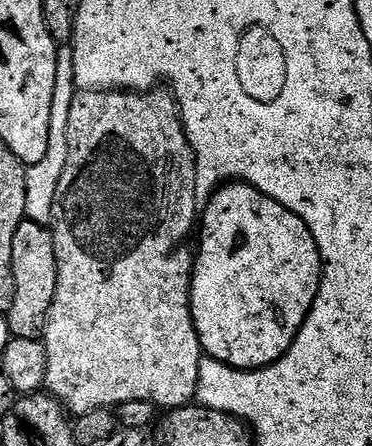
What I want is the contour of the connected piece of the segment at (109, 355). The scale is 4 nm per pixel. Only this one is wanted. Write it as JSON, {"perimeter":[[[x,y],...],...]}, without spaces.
{"perimeter":[[[155,88],[150,92],[79,90],[76,93],[69,111],[67,167],[61,173],[60,183],[57,184],[56,200],[49,223],[55,235],[57,292],[53,296],[53,304],[49,308],[41,339],[47,349],[46,393],[56,398],[72,415],[117,408],[129,400],[149,400],[164,411],[176,410],[178,406],[189,406],[196,401],[199,369],[205,355],[191,315],[193,254],[192,251],[179,250],[179,245],[190,234],[192,237],[197,226],[197,211],[200,206],[201,203],[197,200],[195,153],[187,139],[183,118],[179,115],[179,105],[170,89]]]}

